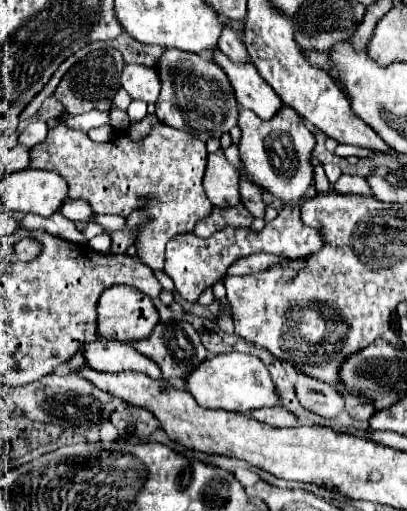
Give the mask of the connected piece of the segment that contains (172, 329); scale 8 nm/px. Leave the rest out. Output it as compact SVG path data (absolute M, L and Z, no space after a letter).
M176 319L158 321L158 325L154 327L150 337L140 339L140 341L130 341L130 345L136 351L140 351L142 355L150 357L160 367L164 379L186 377L196 365L200 365L200 361L204 361L208 357L208 353L206 353L202 341L200 341L200 335L196 333L196 329L188 321L176 321Z

